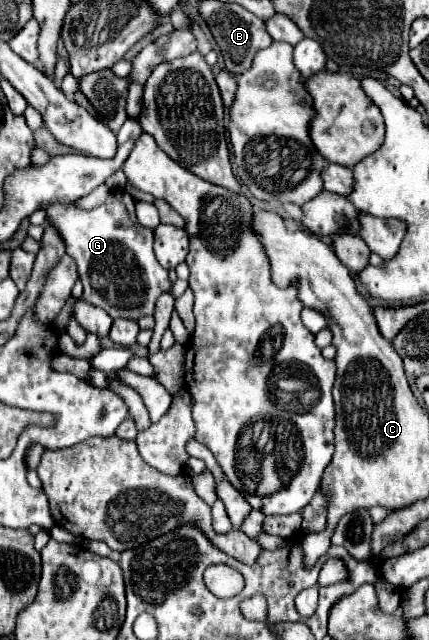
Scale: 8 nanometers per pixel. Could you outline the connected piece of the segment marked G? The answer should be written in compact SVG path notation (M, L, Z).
M115 190L107 196L105 204L93 210L79 208L75 202L51 202L45 206L47 222L59 232L65 242L67 254L75 260L79 280L83 282L83 298L99 308L103 308L111 318L131 318L137 320L145 314L153 314L155 300L159 294L171 288L167 270L157 262L153 254L153 232L139 226L135 216L135 200L125 190Z

